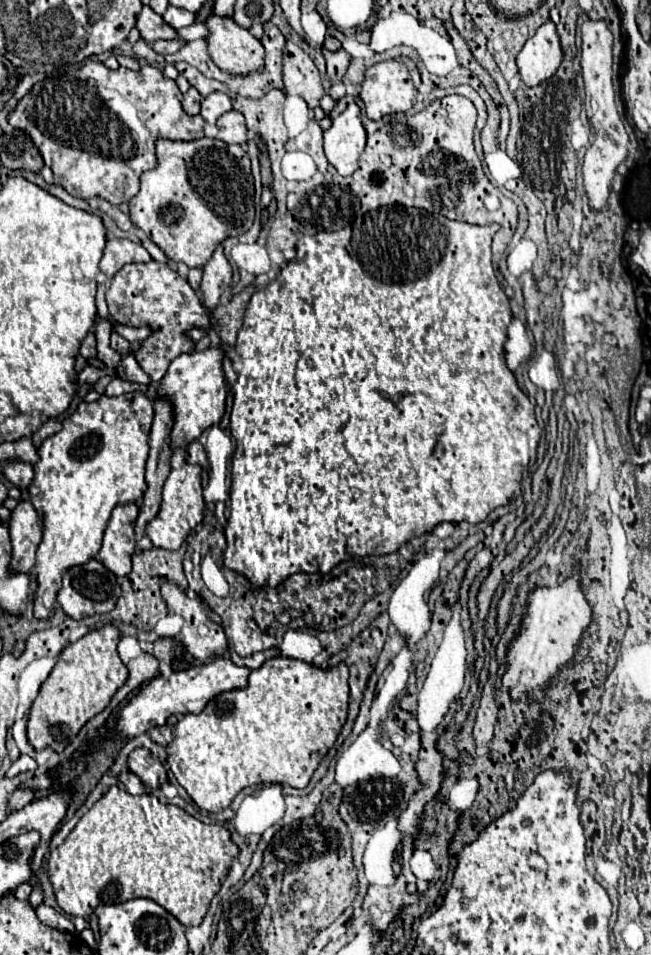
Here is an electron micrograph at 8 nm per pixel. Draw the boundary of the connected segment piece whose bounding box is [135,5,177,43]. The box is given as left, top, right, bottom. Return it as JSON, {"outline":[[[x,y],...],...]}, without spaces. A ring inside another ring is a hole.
{"outline":[[[143,5],[143,9],[137,13],[135,27],[141,33],[141,39],[147,43],[155,43],[157,39],[177,39],[177,31],[169,27],[161,15],[157,15],[149,5]]]}

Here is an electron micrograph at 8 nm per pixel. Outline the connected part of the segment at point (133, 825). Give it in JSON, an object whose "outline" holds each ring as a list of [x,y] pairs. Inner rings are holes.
{"outline":[[[113,785],[79,819],[71,835],[55,851],[51,851],[47,873],[57,897],[57,905],[67,915],[89,919],[97,905],[115,905],[129,899],[147,897],[165,907],[185,927],[189,927],[203,921],[213,895],[221,887],[221,879],[229,873],[229,867],[237,855],[239,847],[233,843],[229,829],[225,829],[223,825],[205,825],[181,807],[159,803],[155,795],[143,793],[139,797],[133,797],[125,789]]]}

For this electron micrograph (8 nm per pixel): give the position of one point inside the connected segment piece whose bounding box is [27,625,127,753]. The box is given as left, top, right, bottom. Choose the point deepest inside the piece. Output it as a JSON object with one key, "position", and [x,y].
{"position":[87,674]}

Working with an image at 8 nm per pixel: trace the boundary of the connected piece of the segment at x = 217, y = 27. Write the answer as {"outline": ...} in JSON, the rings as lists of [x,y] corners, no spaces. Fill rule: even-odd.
{"outline":[[[211,15],[207,19],[207,45],[213,63],[233,75],[245,75],[263,67],[263,45],[231,17]]]}

